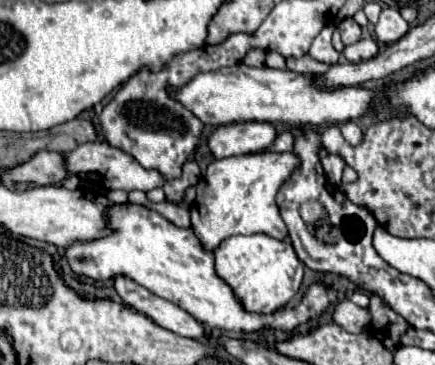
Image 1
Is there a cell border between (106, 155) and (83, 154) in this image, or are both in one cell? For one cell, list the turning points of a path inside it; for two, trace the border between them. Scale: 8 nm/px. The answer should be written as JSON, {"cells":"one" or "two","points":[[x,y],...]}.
{"cells":"one","points":[[94,148]]}

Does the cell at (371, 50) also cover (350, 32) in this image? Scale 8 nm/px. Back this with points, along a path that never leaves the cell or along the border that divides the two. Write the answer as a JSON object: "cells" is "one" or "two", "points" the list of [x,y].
{"cells":"two","points":[[344,46],[354,44],[355,42],[358,42],[360,39],[364,37]]}

